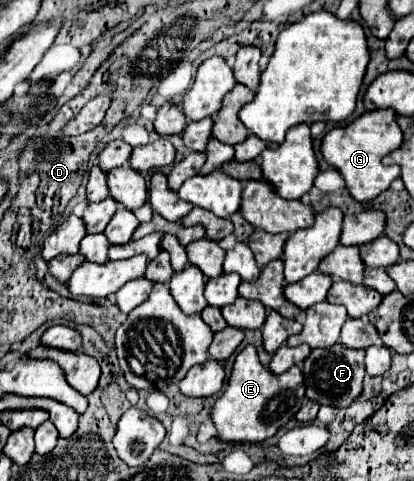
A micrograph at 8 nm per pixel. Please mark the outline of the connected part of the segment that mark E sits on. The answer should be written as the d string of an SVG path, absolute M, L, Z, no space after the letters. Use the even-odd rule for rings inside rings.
M247 346L235 358L233 372L227 380L225 392L211 408L211 420L217 428L217 438L221 442L237 442L237 444L257 444L271 438L281 426L285 426L301 408L305 400L305 384L299 366L289 368L283 374L271 374L261 366L257 358L257 350Z

